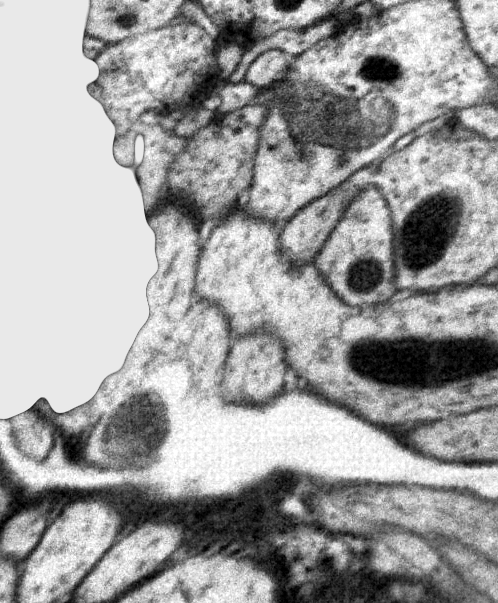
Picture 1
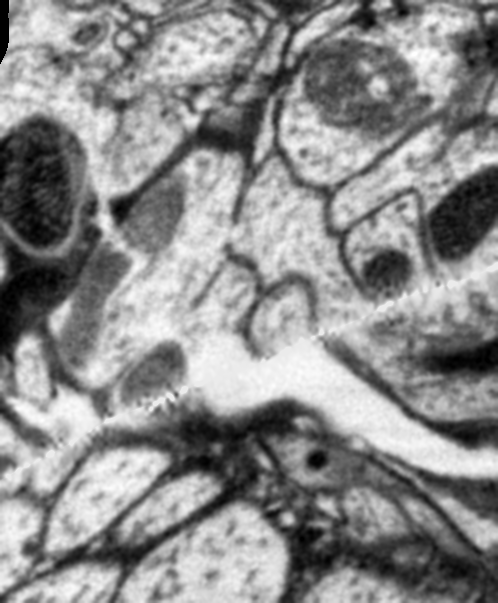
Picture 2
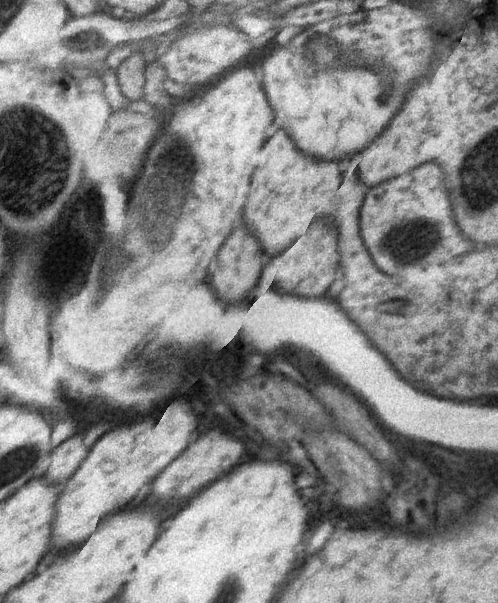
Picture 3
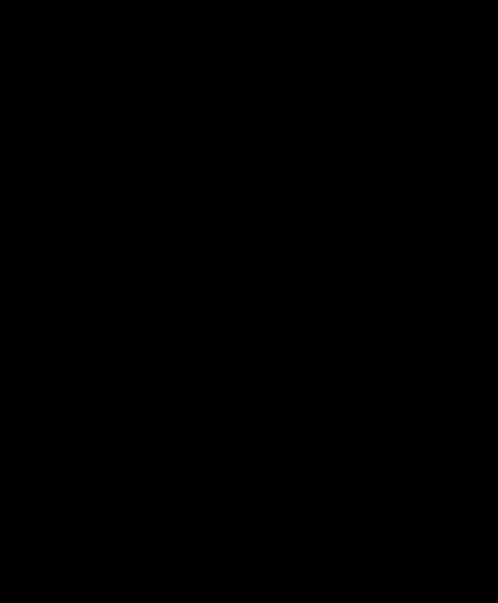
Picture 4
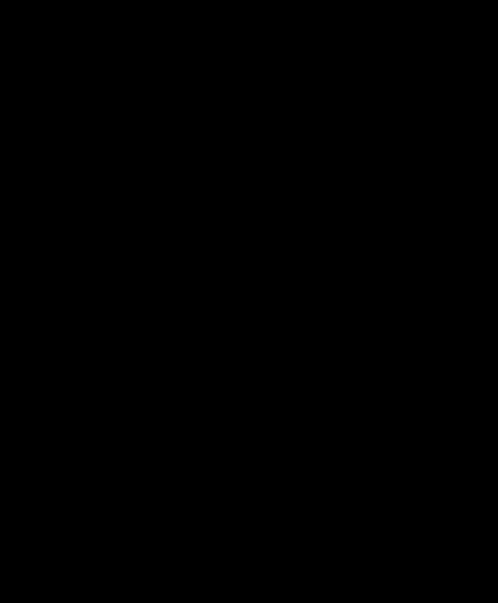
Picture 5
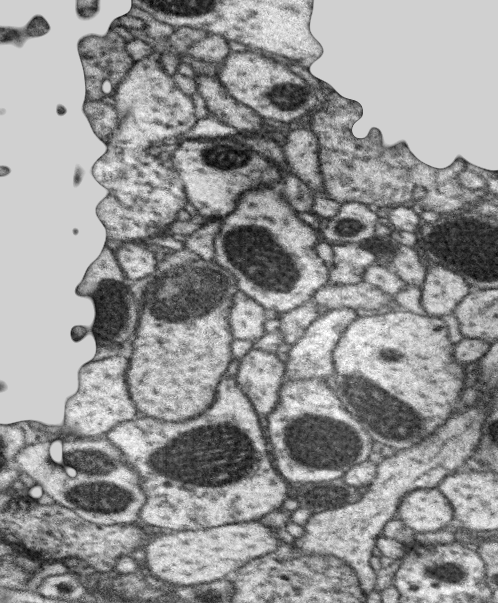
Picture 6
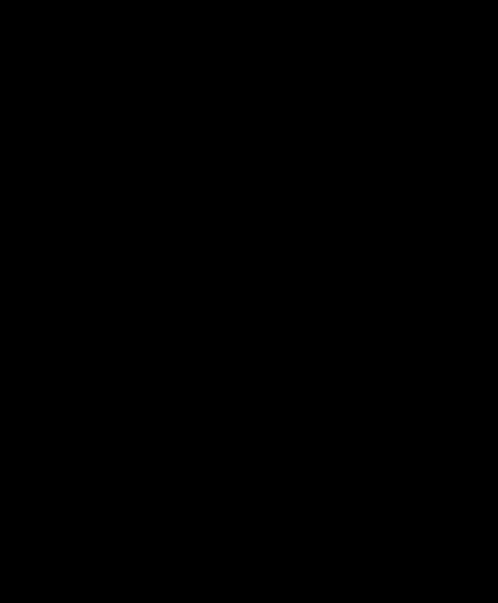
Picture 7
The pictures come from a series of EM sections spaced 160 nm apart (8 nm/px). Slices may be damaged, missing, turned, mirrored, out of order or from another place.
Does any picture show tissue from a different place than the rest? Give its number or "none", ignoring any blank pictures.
6

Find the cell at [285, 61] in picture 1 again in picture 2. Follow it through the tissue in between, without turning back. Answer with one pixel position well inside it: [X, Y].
[325, 21]

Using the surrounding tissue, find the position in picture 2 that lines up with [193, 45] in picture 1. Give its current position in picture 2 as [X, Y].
[233, 30]

